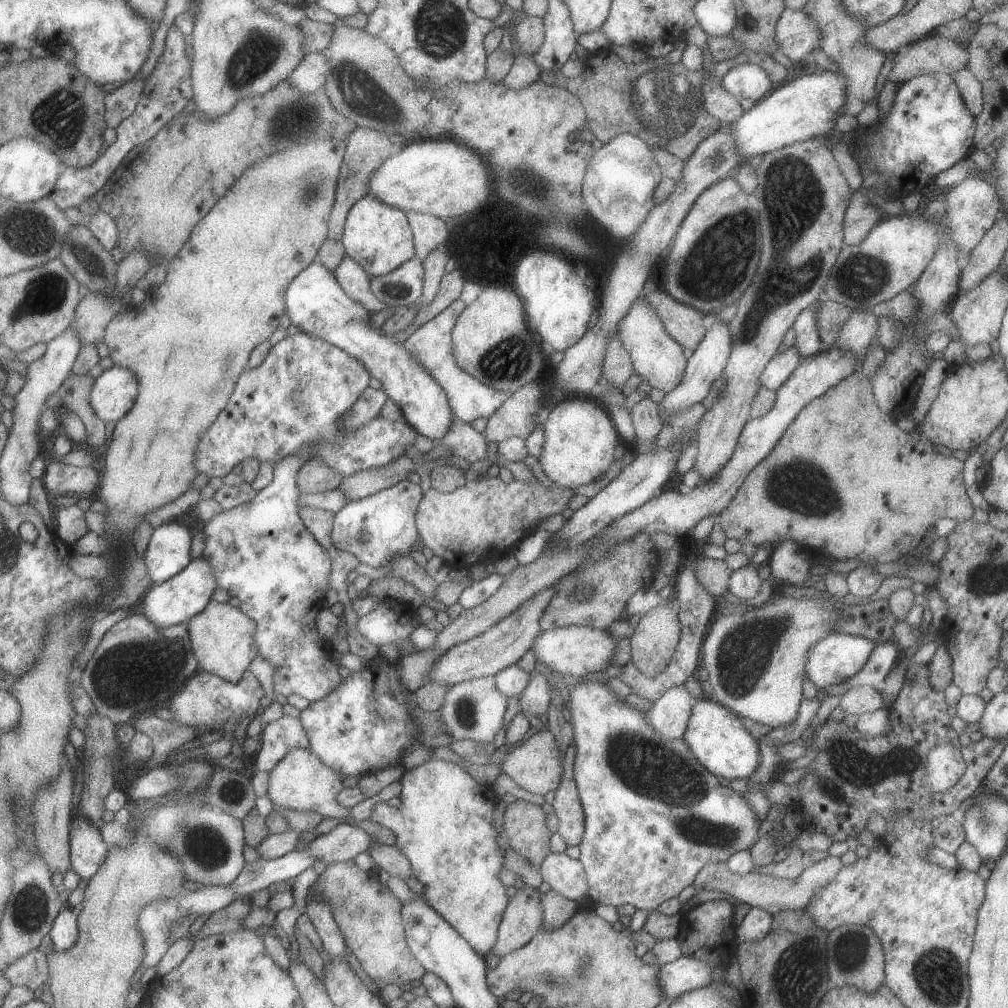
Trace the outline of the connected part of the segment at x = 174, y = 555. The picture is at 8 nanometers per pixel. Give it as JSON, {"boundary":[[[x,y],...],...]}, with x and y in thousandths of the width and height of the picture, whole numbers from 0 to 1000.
{"boundary":[[[175,516],[155,524],[145,556],[153,580],[164,578],[183,567],[192,556],[190,524]]]}

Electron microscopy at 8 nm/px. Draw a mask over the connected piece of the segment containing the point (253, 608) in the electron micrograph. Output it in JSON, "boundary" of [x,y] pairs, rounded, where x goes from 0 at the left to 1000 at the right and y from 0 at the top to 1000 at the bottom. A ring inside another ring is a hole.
{"boundary":[[[306,439],[303,447],[296,447],[272,461],[272,476],[260,485],[247,499],[228,506],[204,520],[201,527],[204,533],[202,551],[208,555],[219,582],[229,585],[239,597],[238,603],[256,616],[255,640],[259,651],[274,662],[272,683],[282,690],[295,688],[308,695],[318,695],[327,690],[342,674],[337,669],[337,659],[331,653],[331,641],[321,637],[315,627],[315,611],[320,604],[319,597],[325,595],[325,587],[331,586],[329,571],[332,558],[327,547],[306,524],[299,511],[297,496],[301,491],[297,472],[302,461],[316,446],[312,439]]]}

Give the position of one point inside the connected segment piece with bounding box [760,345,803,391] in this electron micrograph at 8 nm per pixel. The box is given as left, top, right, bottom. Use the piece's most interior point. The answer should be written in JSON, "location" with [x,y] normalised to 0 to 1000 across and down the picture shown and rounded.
{"location":[772,367]}

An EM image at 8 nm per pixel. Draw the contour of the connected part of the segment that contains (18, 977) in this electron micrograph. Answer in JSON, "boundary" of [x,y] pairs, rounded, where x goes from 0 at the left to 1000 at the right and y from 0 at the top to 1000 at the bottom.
{"boundary":[[[40,941],[31,944],[8,959],[4,966],[11,970],[14,978],[28,979],[40,985],[44,976],[51,972],[48,944]]]}

